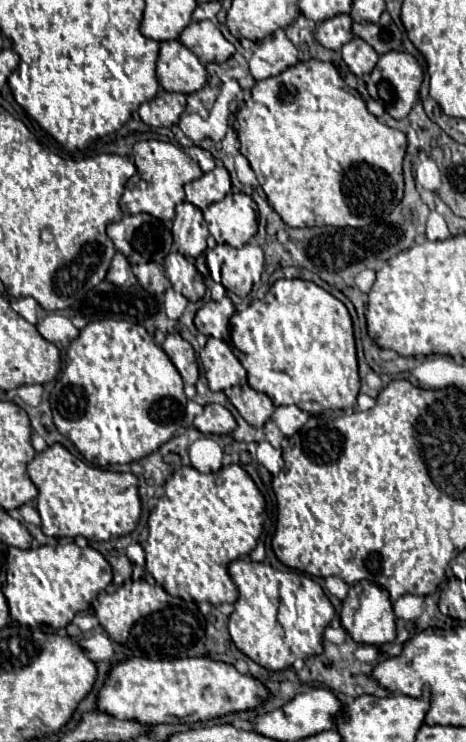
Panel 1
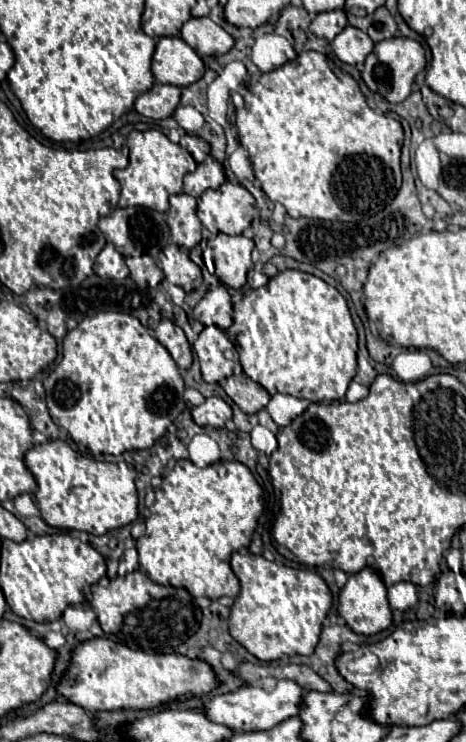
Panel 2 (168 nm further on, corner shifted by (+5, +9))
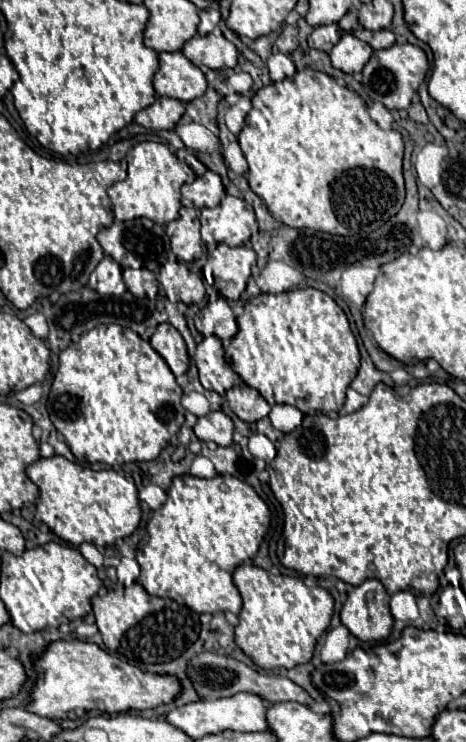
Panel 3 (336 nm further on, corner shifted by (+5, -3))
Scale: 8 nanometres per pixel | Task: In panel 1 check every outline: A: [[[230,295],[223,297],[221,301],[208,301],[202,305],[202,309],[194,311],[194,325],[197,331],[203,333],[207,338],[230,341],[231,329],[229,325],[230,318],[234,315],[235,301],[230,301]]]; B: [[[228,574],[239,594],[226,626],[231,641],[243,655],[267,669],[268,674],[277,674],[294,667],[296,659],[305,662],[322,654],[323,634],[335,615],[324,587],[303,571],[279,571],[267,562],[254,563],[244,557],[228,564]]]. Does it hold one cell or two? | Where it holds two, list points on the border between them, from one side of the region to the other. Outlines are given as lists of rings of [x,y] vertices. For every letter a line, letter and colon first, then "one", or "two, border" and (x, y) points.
A: one
B: one

